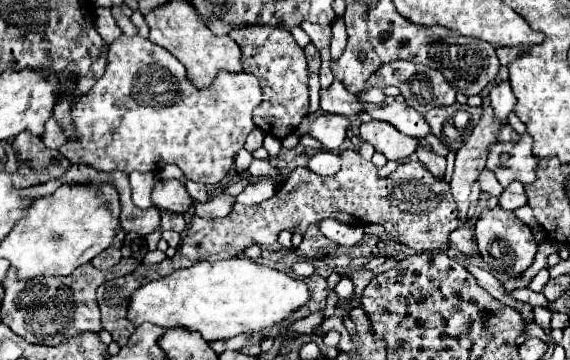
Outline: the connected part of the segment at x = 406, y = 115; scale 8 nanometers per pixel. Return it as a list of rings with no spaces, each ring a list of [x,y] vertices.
[[[392,102],[392,104],[364,104],[364,112],[370,114],[374,120],[382,120],[392,124],[394,128],[398,128],[400,132],[414,136],[414,138],[422,138],[426,134],[430,134],[430,126],[428,122],[422,118],[422,114],[418,114],[416,110],[412,110],[410,106],[406,106],[404,102]]]

